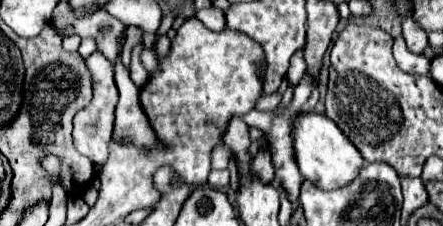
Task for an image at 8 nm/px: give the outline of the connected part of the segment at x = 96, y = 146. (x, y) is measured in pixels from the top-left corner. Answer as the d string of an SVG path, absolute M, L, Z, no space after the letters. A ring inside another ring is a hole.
M95 51L93 55L89 55L85 59L85 65L89 67L91 77L93 77L93 99L73 119L73 125L75 125L75 129L73 129L75 149L81 155L89 157L93 163L105 163L107 155L109 155L109 141L111 141L111 131L113 131L113 111L115 111L119 93L117 93L117 87L115 87L115 81L113 81L113 67L103 57L103 53Z

